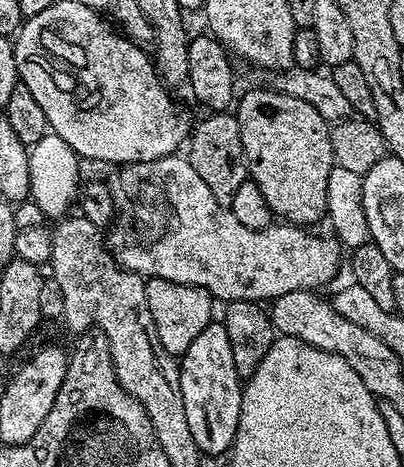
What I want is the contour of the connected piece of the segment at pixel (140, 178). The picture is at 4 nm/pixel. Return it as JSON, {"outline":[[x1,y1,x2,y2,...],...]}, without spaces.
{"outline":[[174,155,164,157,163,159,155,159,154,161,140,161,134,165,120,166,116,171,118,173,114,175,113,181,110,180,108,182,109,193,113,197,113,220,107,229,107,248,113,254,113,258,117,260,118,265,128,271,128,273,138,273,139,276,146,279,158,277,159,279,171,279,171,283,203,287,221,303,228,303,230,301,269,303,272,302,274,297,282,297,291,291,299,291,300,289,308,289,310,291,320,290,320,285,327,284,340,271,341,265,343,269,343,257,341,261,343,246,332,235,316,237,313,231,310,231,308,228,288,223,274,223,265,229,248,229,243,227,243,223,239,223,239,219,235,219,233,212,222,202,217,201,215,195,211,195,211,187,207,187,207,183,203,183,203,179,199,179,199,174,196,173,195,167,191,167,191,163,184,156]]}

